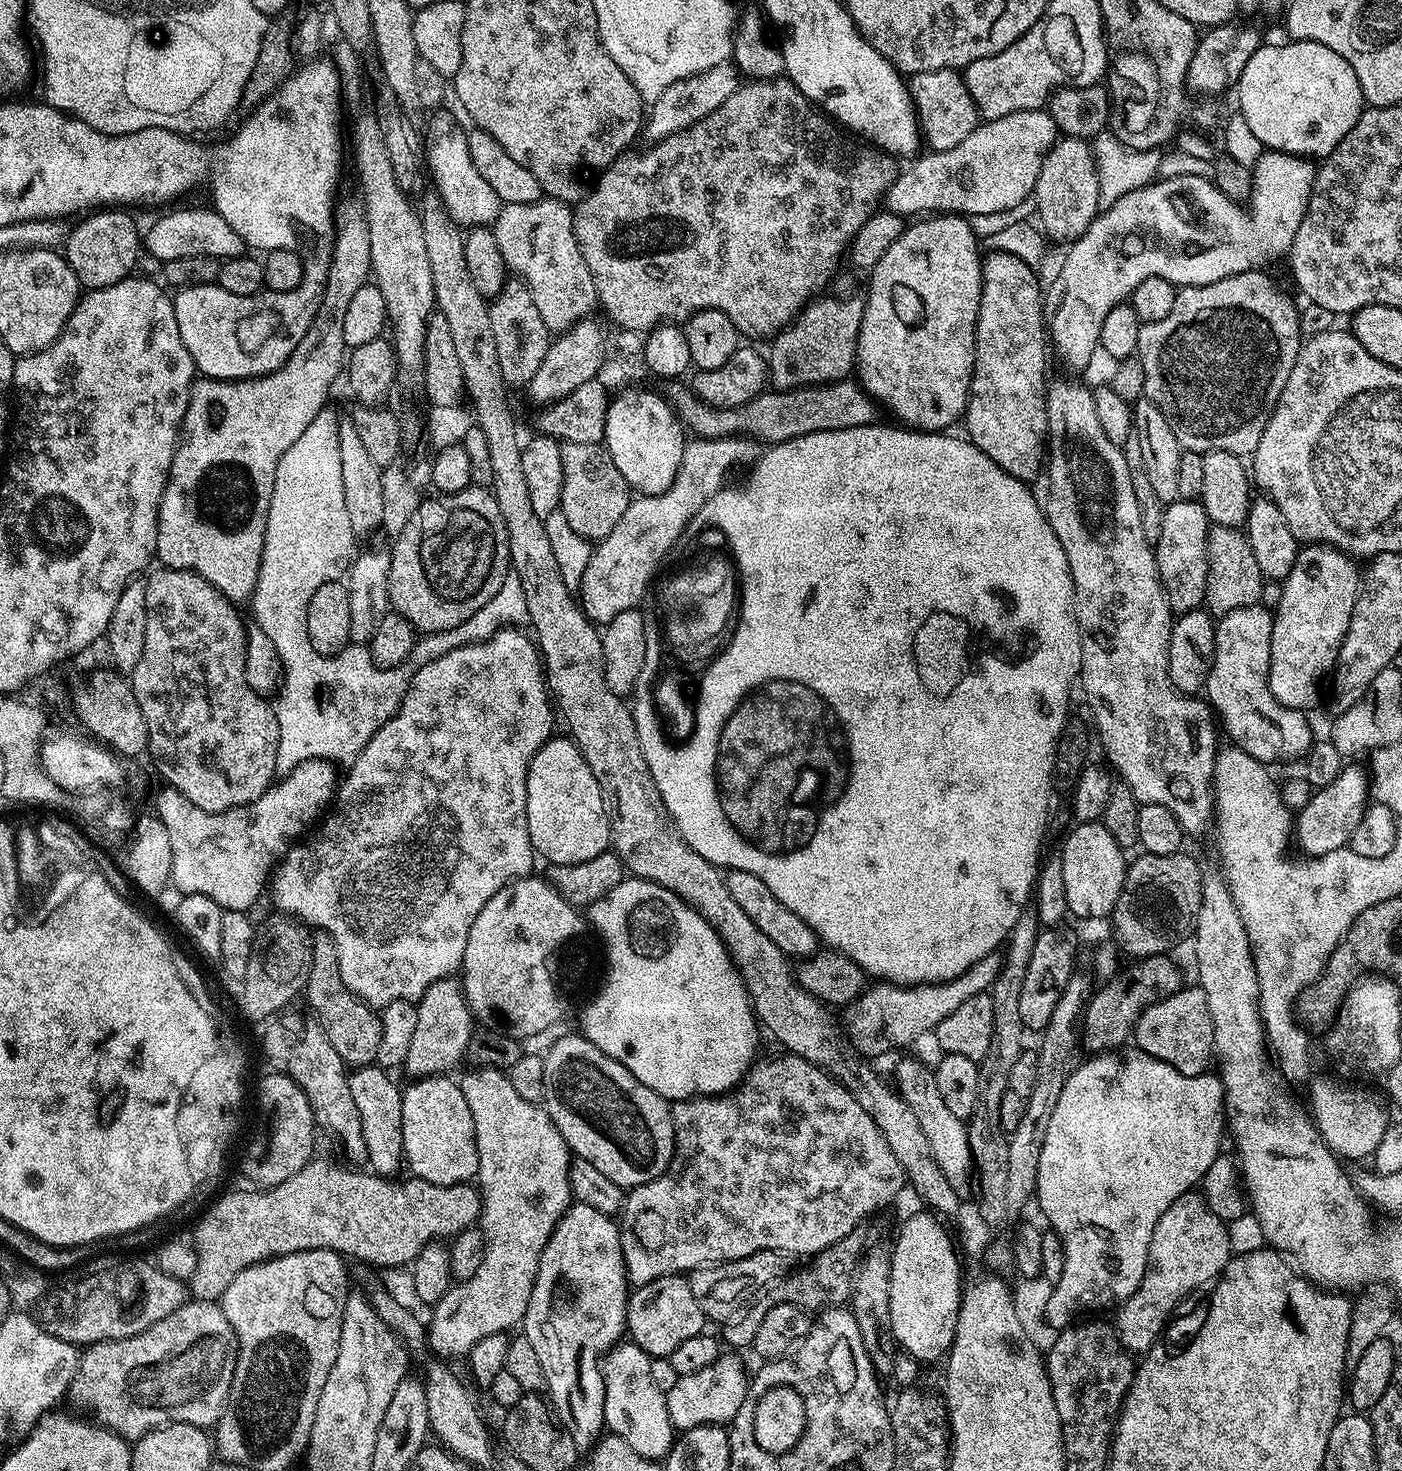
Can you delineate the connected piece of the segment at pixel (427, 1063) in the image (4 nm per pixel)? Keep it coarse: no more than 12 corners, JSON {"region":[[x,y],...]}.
{"region":[[461,981],[420,995],[402,1072],[443,1076],[474,1039]]}

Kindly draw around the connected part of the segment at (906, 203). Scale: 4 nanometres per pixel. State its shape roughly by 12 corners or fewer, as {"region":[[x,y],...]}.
{"region":[[1045,109],[919,155],[896,215],[1015,211],[1058,139]]}

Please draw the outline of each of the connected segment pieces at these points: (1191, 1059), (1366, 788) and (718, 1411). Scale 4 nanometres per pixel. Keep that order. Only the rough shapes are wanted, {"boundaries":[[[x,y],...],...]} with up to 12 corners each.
{"boundaries":[[[1198,986],[1154,1002],[1135,1047],[1187,1076],[1213,1063],[1214,1022]],[[1345,765],[1294,820],[1303,855],[1347,845],[1367,808],[1367,771]],[[739,1355],[680,1377],[673,1429],[731,1425],[748,1399]]]}

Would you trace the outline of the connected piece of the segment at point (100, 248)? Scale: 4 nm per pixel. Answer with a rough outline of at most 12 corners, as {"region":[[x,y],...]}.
{"region":[[96,210],[62,255],[85,289],[133,275],[142,232],[124,210]]}

